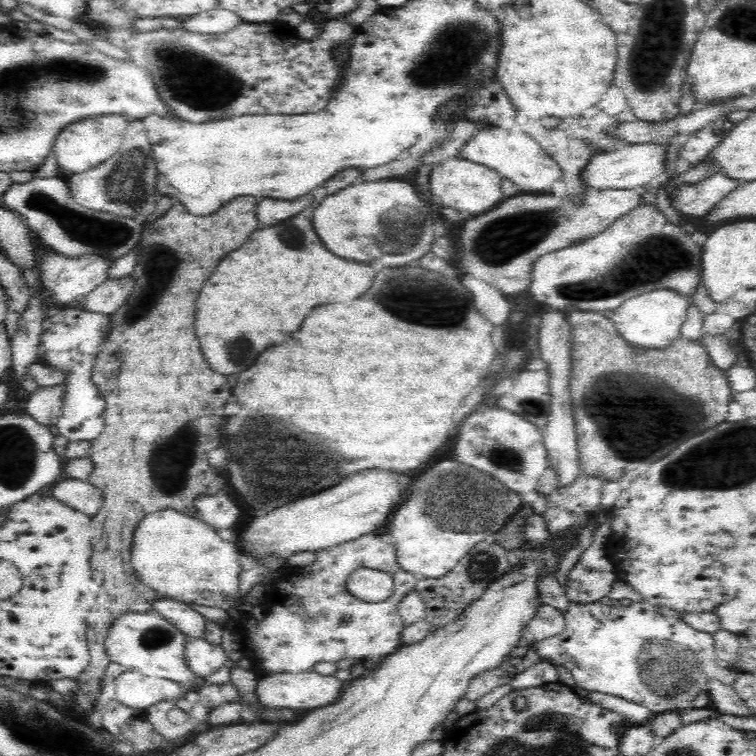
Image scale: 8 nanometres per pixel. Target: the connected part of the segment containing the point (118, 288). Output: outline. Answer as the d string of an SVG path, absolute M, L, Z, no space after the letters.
M130 276L120 278L120 280L108 280L84 296L79 301L78 307L88 312L98 312L109 316L118 307L123 306L130 297L134 282Z

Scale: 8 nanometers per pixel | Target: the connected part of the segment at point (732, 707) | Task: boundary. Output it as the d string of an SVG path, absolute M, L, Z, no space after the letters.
M710 678L706 688L710 706L720 714L734 714L734 716L753 716L748 705L738 696L731 685L720 682L717 678Z

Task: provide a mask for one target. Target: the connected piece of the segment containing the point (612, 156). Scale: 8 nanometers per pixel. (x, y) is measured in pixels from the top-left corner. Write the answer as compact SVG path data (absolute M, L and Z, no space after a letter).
M667 141L661 142L632 142L618 144L612 150L594 155L586 165L582 178L587 186L594 188L634 188L647 185L661 174L668 174L667 153L670 145Z

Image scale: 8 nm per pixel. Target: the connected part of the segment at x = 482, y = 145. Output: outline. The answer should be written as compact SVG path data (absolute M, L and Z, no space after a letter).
M502 128L480 130L461 150L460 156L493 168L523 190L522 193L548 193L551 186L563 179L563 168L532 138L528 132L508 132Z

